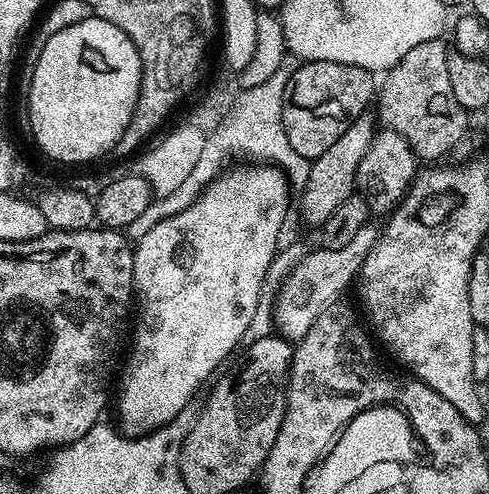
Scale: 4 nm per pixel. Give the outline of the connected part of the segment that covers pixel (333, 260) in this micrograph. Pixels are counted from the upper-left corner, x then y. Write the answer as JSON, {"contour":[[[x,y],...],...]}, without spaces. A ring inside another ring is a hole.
{"contour":[[[361,241],[351,242],[342,248],[326,250],[316,248],[313,254],[299,259],[292,267],[287,278],[283,279],[279,287],[280,303],[274,306],[274,330],[279,337],[288,339],[295,344],[310,332],[314,320],[328,306],[335,306],[341,301],[340,293],[348,285],[357,281],[362,264],[366,260],[368,251]]]}

